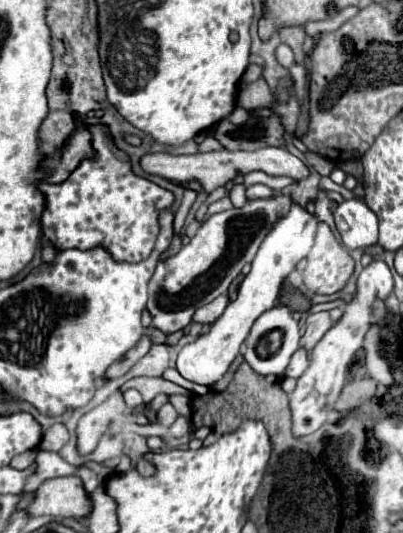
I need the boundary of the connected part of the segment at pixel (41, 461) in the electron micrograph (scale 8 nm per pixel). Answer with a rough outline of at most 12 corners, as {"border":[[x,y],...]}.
{"border":[[38,449],[36,471],[26,481],[26,493],[52,477],[78,475],[86,467],[66,463],[54,451]]}

